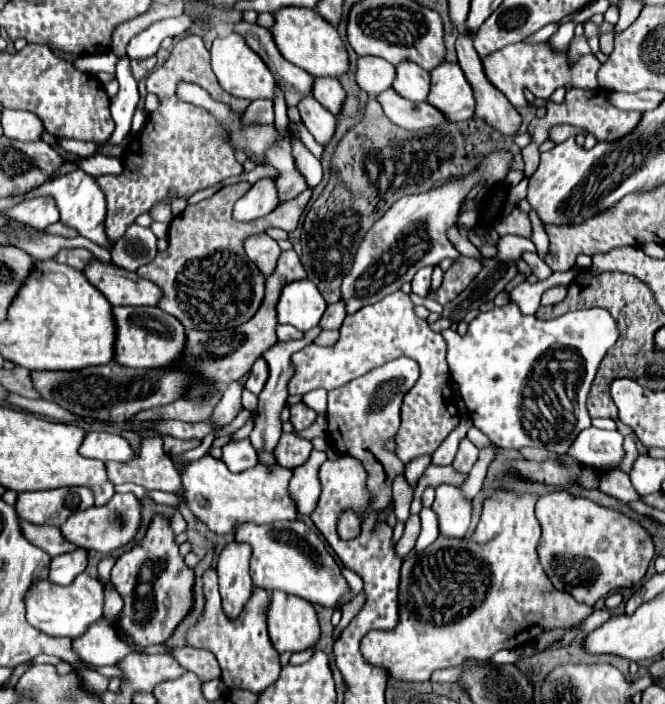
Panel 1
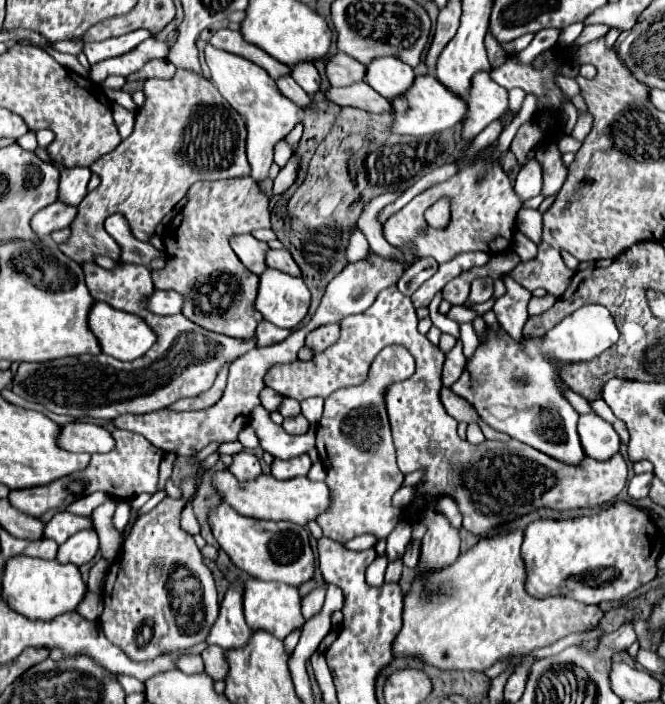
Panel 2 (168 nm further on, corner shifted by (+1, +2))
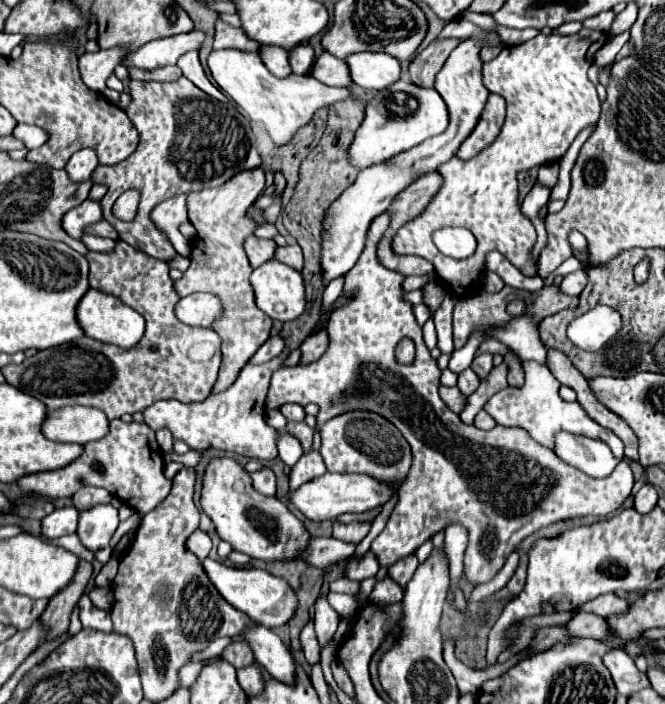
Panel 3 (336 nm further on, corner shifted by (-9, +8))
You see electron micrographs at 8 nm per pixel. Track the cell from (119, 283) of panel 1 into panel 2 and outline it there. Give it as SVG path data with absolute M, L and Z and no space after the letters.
M154 290L154 294L146 300L146 306L150 312L154 312L158 316L180 314L182 306L184 306L184 296L172 292L172 290Z

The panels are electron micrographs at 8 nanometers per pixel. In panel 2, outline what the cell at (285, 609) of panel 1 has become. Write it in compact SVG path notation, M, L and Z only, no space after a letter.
M248 580L244 584L242 594L242 606L246 622L252 630L266 630L272 636L284 640L292 630L304 626L304 618L300 612L300 594L298 588L282 584L282 582L260 582L260 580Z

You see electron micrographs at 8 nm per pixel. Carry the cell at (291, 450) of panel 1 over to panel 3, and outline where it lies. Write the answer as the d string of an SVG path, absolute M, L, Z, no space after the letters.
M306 452L302 454L302 458L292 466L290 470L290 490L302 486L306 480L312 480L316 476L322 476L326 472L326 466L324 466L324 460L320 456L320 452Z

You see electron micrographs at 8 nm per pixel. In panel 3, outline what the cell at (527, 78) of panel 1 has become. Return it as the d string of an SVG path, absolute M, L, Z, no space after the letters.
M490 94L476 128L470 132L464 144L460 144L458 156L468 160L470 156L476 156L486 144L494 142L494 136L500 132L504 124L504 116L506 116L506 100L500 94Z

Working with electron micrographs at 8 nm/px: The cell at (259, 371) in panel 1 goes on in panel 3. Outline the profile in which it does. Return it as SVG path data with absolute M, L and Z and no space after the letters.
M282 404L280 412L288 420L304 420L304 406L300 406L300 404Z

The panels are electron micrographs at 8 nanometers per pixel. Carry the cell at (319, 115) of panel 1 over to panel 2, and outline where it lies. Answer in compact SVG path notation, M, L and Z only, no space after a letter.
M282 76L282 78L278 78L276 80L276 84L278 84L278 88L280 88L280 92L286 96L286 98L290 98L292 102L296 102L298 106L302 106L302 108L308 108L310 106L310 102L312 102L312 98L290 78L290 76Z

